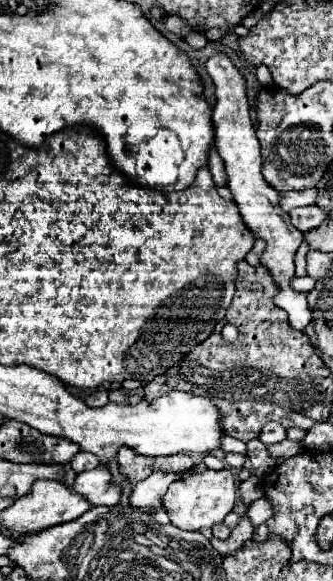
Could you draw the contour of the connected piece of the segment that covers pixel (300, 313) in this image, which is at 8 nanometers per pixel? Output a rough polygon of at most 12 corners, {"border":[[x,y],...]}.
{"border":[[222,53],[216,85],[216,149],[244,225],[278,287],[274,305],[296,331],[312,319],[290,285],[302,233],[262,179],[246,81]]}

